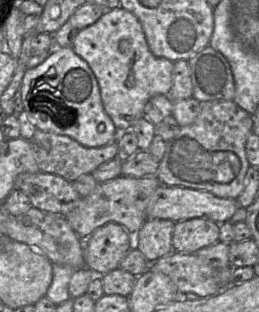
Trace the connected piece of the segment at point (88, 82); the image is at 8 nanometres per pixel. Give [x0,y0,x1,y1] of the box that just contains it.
[21,47,124,148]

